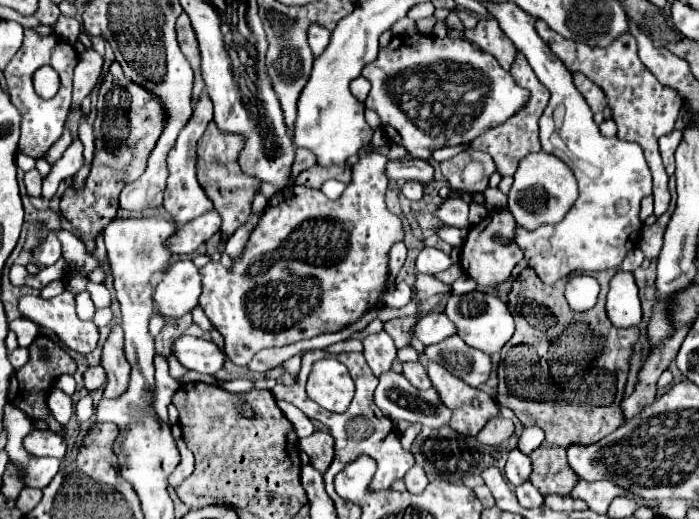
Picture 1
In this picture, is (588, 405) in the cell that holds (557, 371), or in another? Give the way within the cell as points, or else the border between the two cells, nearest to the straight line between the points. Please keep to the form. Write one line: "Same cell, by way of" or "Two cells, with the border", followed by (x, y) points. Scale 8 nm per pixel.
Same cell, by way of (567, 393)

